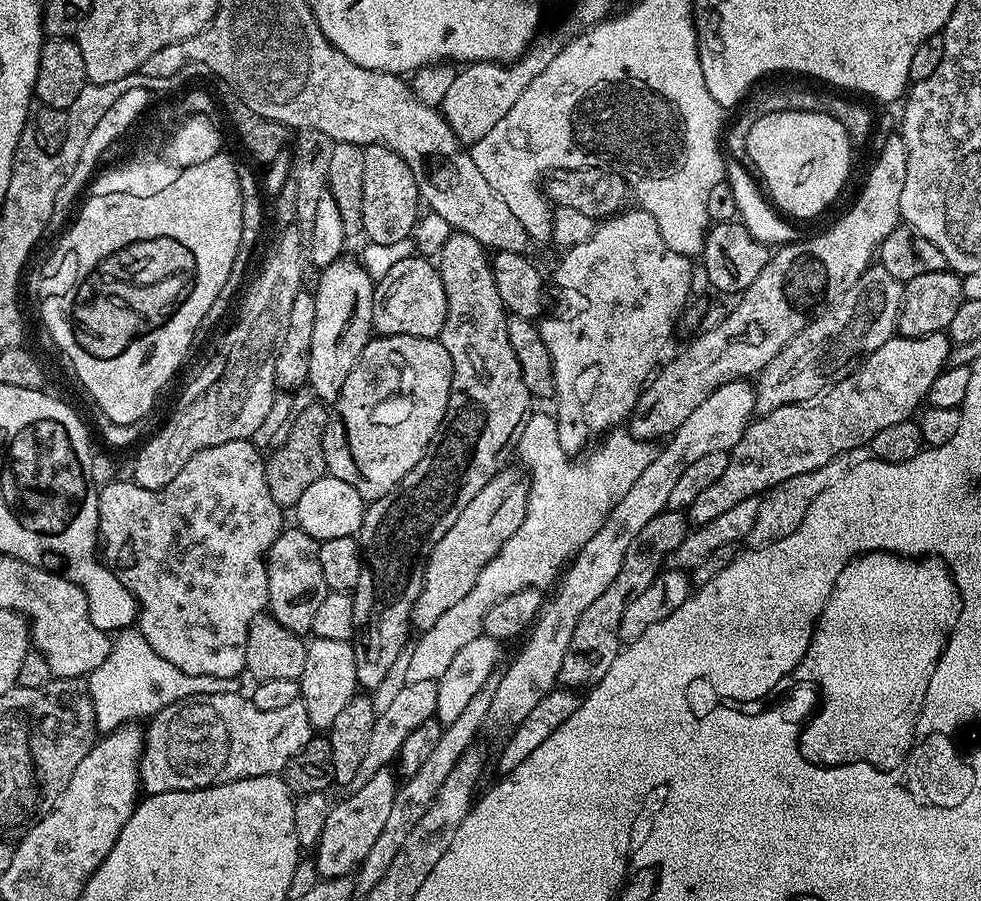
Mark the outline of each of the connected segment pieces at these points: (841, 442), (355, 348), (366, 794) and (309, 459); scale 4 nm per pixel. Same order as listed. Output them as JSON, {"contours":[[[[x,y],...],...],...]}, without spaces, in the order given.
{"contours":[[[[935,332],[929,336],[897,334],[878,346],[874,354],[867,356],[850,375],[829,388],[823,396],[807,404],[787,404],[778,406],[778,410],[765,416],[757,415],[728,453],[722,478],[718,478],[714,486],[702,490],[702,494],[698,494],[698,498],[694,498],[694,502],[686,509],[687,519],[693,525],[710,522],[713,518],[719,518],[724,511],[730,510],[730,506],[751,496],[767,494],[774,486],[786,482],[786,478],[794,478],[794,474],[818,470],[818,466],[826,466],[826,462],[830,462],[835,456],[852,454],[855,448],[863,449],[868,446],[876,434],[894,423],[909,419],[927,401],[930,385],[944,371],[949,360],[950,341],[945,333]]],[[[341,258],[326,266],[319,273],[320,281],[314,287],[314,334],[310,334],[310,370],[308,371],[307,387],[317,401],[335,402],[340,397],[346,378],[350,378],[350,370],[358,362],[362,350],[373,339],[372,327],[372,289],[373,277],[364,271],[364,265],[359,259]]],[[[391,767],[383,768],[378,770],[378,774],[371,776],[366,786],[355,789],[351,793],[353,796],[348,796],[337,804],[335,801],[329,807],[326,824],[322,827],[322,834],[314,847],[314,861],[320,878],[347,876],[359,869],[366,854],[373,849],[378,834],[385,827],[385,821],[393,809],[397,789],[397,773]]],[[[311,402],[293,415],[286,435],[267,453],[264,473],[266,486],[270,486],[270,498],[274,498],[281,510],[295,509],[298,498],[318,478],[326,475],[324,466],[324,433],[330,427],[328,412],[323,403]]]]}

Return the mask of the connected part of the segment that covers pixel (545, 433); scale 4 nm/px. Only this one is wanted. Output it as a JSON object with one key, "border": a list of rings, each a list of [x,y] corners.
{"border":[[[540,412],[525,419],[518,433],[518,452],[520,448],[519,463],[530,477],[526,518],[522,518],[520,529],[504,543],[502,550],[498,550],[482,574],[478,574],[474,590],[470,590],[458,606],[450,606],[430,630],[422,633],[420,641],[411,645],[410,667],[406,669],[408,682],[440,680],[458,650],[482,634],[484,615],[490,606],[518,590],[544,590],[547,584],[555,585],[565,565],[581,550],[587,549],[584,547],[592,539],[599,537],[608,511],[630,486],[634,486],[634,482],[638,482],[642,470],[654,462],[657,454],[649,441],[640,440],[627,430],[613,430],[600,443],[573,458],[562,450],[555,419],[549,413],[547,416]]]}

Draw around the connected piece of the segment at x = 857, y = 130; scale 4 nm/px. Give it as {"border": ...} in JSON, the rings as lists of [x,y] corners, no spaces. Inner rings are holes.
{"border":[[[769,82],[761,83],[759,87],[743,101],[742,107],[739,109],[739,112],[741,111],[740,117],[737,118],[736,125],[732,128],[732,133],[730,133],[729,136],[727,133],[727,147],[729,144],[734,151],[738,152],[736,154],[744,152],[744,143],[748,137],[750,126],[754,126],[754,122],[758,122],[758,118],[769,116],[775,112],[825,112],[826,114],[830,114],[834,118],[838,118],[838,122],[842,122],[842,126],[846,126],[846,134],[850,138],[853,149],[856,150],[860,150],[860,147],[871,138],[872,112],[867,108],[867,106],[869,107],[867,103],[861,102],[856,98],[849,98],[844,94],[837,94],[832,90],[824,90],[828,92],[815,92],[814,89],[807,88],[804,84],[768,83]],[[847,98],[852,100],[847,100]],[[859,102],[865,105],[859,104]]]}

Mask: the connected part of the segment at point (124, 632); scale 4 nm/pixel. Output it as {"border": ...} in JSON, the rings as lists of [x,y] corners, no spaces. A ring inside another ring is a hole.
{"border":[[[135,627],[124,628],[115,633],[112,652],[86,677],[86,687],[92,705],[96,727],[101,733],[113,732],[123,724],[139,721],[139,716],[151,718],[166,706],[182,698],[211,692],[227,692],[230,684],[213,676],[195,676],[178,670],[171,662],[166,662],[162,654],[154,654],[154,646]]]}

